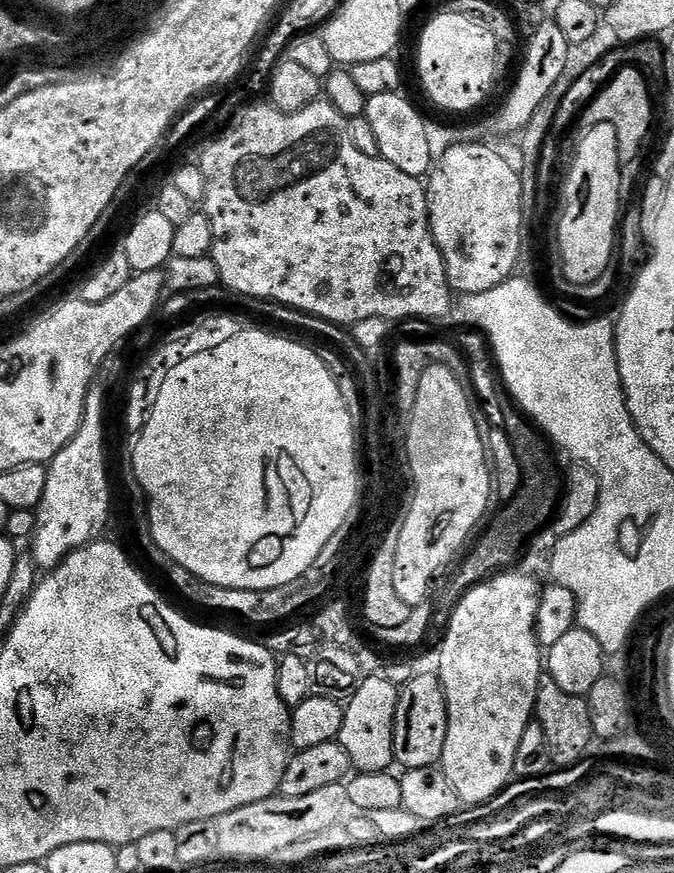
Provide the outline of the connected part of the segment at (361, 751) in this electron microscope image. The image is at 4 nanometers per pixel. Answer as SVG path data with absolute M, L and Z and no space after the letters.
M365 675L360 681L358 690L344 704L338 743L350 756L350 762L357 773L386 772L393 767L394 718L399 697L397 685L385 680L383 675Z

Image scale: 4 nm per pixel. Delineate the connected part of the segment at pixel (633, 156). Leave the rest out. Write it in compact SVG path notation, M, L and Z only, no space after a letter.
M625 66L599 92L595 93L594 99L591 101L593 104L585 112L583 109L578 124L581 124L581 129L584 130L599 124L614 126L614 130L618 134L618 158L621 165L628 166L639 158L640 147L643 146L644 139L647 138L648 131L652 128L651 98L653 99L644 74L637 68Z

